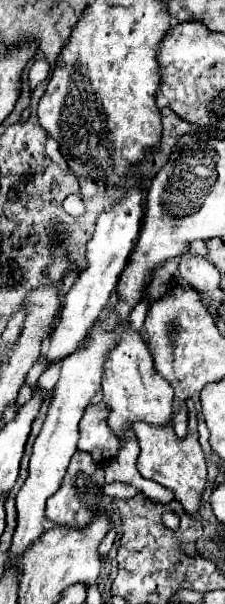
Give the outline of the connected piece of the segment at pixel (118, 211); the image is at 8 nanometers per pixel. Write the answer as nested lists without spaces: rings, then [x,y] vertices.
[[[133,185],[115,207],[109,207],[107,211],[103,211],[97,217],[95,233],[93,233],[91,241],[87,243],[87,267],[77,275],[73,287],[67,291],[59,323],[49,339],[49,347],[45,353],[49,367],[63,361],[65,357],[75,353],[77,349],[81,349],[91,327],[101,317],[103,309],[107,307],[109,297],[119,281],[119,275],[123,273],[123,269],[129,261],[129,255],[133,251],[133,245],[139,237],[139,229],[141,229],[141,221],[143,221],[143,207],[141,205],[143,205],[141,185]]]

